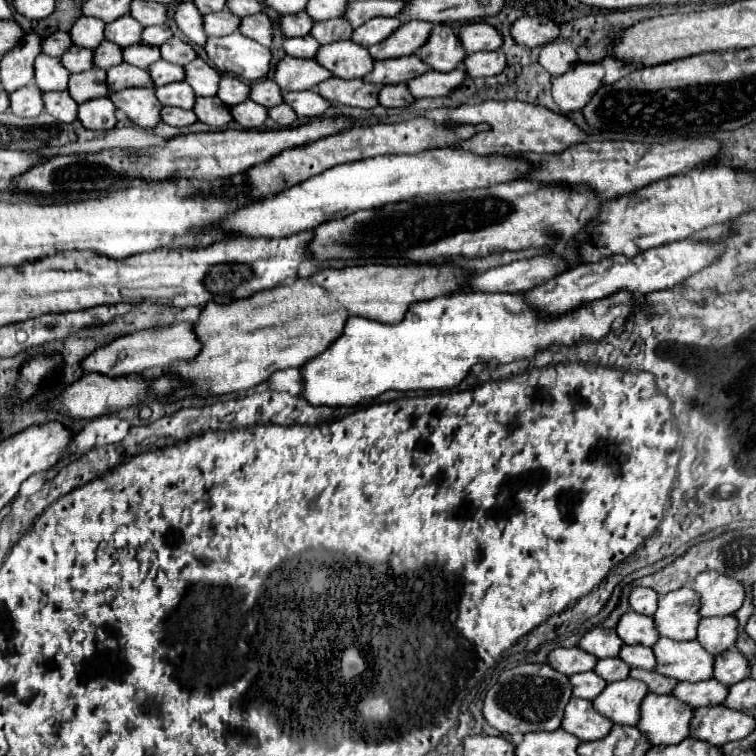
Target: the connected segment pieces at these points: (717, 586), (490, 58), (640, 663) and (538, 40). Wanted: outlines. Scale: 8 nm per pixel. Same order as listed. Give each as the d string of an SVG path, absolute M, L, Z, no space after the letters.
M703 572L699 574L691 588L699 594L701 606L699 616L729 616L737 608L741 608L745 590L737 580L729 580L729 576L721 576L719 572Z
M501 50L493 52L475 52L465 56L463 60L465 72L471 78L485 78L485 76L495 76L505 68L505 54Z
M623 646L619 652L619 658L629 664L629 668L643 668L643 670L653 670L653 650L647 646Z
M521 16L511 24L511 36L517 44L535 48L553 42L559 36L559 26L549 18Z

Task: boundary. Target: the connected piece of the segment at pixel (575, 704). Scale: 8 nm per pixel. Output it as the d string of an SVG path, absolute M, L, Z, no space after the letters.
M571 698L561 720L561 728L577 736L581 742L591 742L605 736L611 726L611 720L605 720L605 716L601 716L591 702L583 698Z

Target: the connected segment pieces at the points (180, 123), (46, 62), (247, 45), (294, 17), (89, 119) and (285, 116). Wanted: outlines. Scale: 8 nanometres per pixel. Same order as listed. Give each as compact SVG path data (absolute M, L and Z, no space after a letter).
M165 106L161 110L161 120L169 126L177 126L177 128L183 128L183 126L191 126L193 122L197 122L197 116L193 116L191 110L181 110L181 108L173 108L173 106Z
M39 54L35 58L35 84L41 92L65 90L67 80L69 80L69 72L59 62L59 58L51 58L45 54Z
M233 32L221 38L207 38L205 52L219 72L235 74L245 82L255 82L267 76L271 52L269 48Z
M297 12L297 14L289 14L289 16L279 18L279 28L285 38L307 36L311 26L313 26L313 20L309 20L307 12Z
M105 96L79 104L77 116L79 116L79 122L89 130L103 132L103 130L111 130L117 124L113 102Z
M279 104L275 108L269 108L267 110L267 116L279 124L279 126L291 126L295 120L297 120L297 114L293 114L293 110L287 106L287 104Z

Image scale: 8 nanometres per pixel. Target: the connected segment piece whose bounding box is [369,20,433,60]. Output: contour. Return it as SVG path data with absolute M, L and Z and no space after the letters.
M409 20L403 26L399 26L389 38L385 38L381 44L375 44L369 48L369 54L373 60L387 60L397 56L407 56L405 52L413 54L417 52L429 38L433 24L423 20Z

